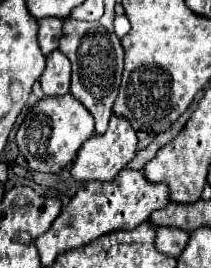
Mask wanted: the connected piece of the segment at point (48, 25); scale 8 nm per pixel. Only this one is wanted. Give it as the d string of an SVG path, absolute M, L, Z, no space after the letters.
M41 18L39 20L39 46L45 56L57 50L57 38L61 38L63 22L65 22L63 18Z

